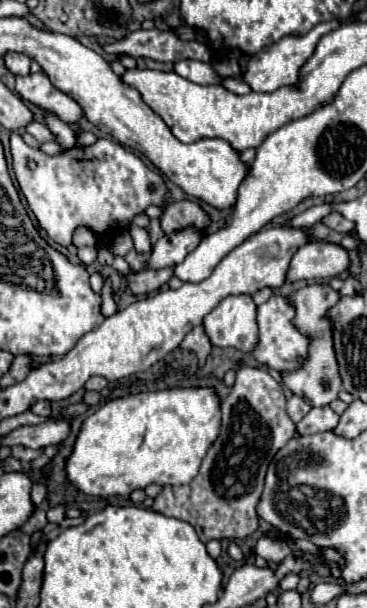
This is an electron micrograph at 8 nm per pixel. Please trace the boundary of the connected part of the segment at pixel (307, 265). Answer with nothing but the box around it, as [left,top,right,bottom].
[290,243,350,281]

